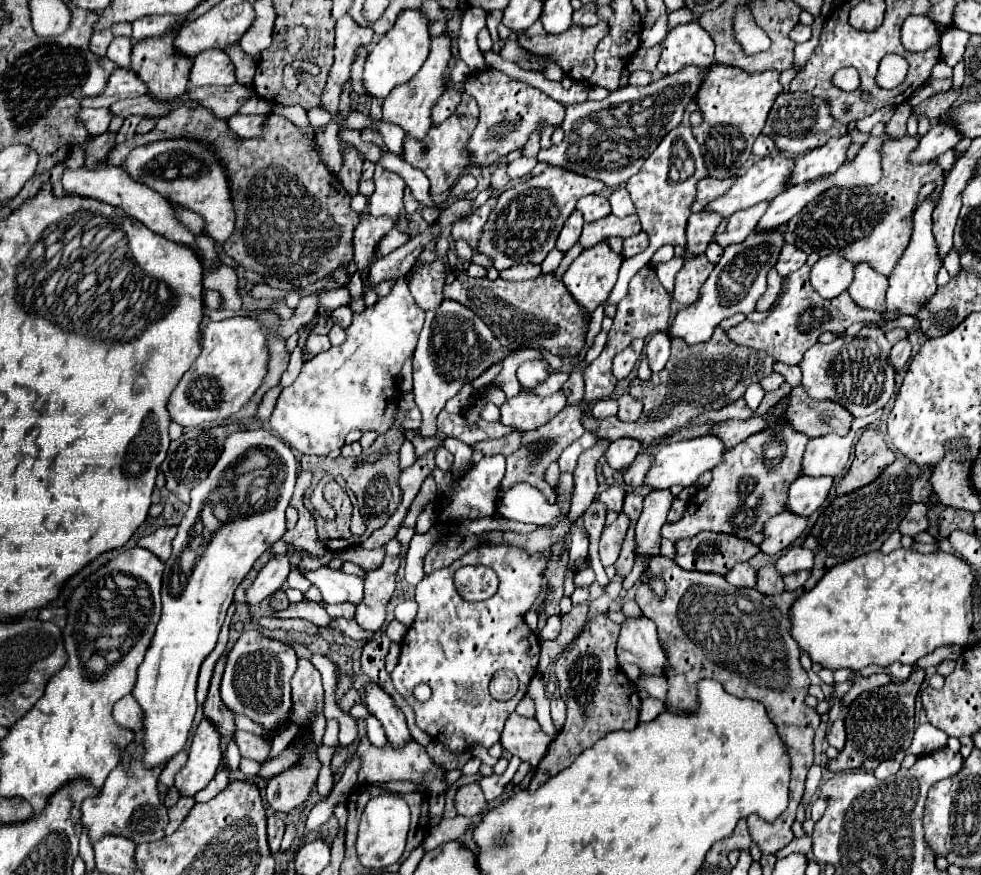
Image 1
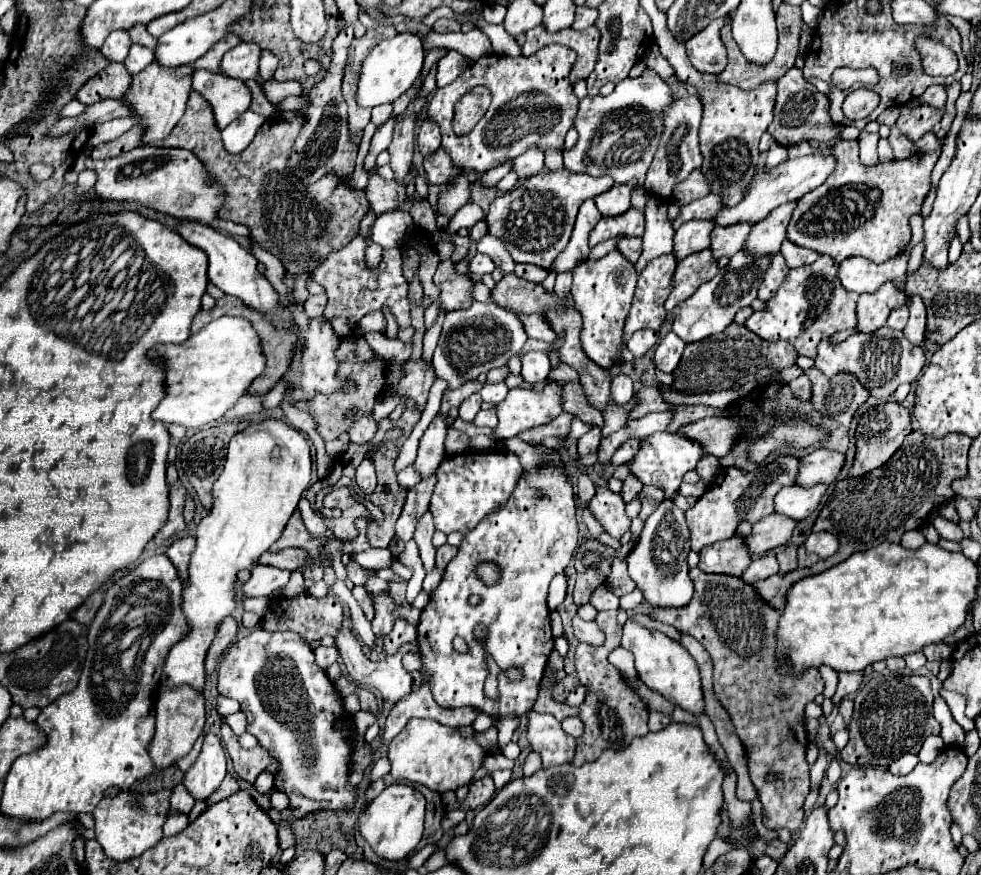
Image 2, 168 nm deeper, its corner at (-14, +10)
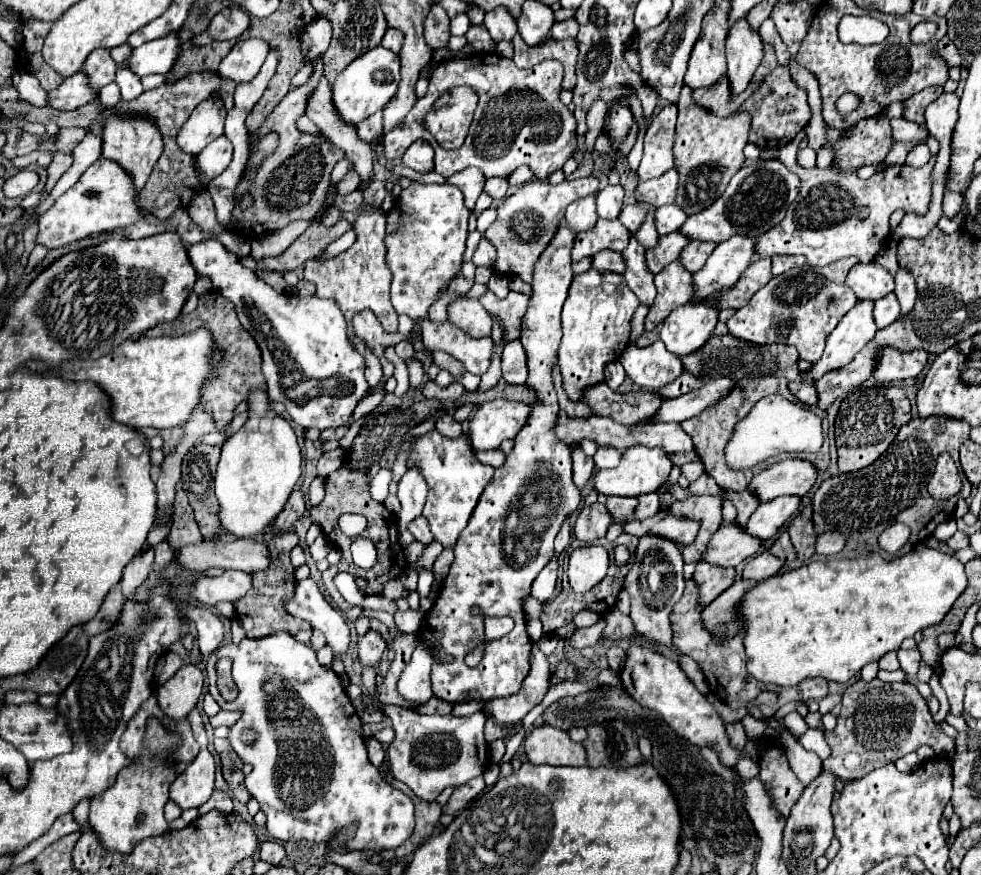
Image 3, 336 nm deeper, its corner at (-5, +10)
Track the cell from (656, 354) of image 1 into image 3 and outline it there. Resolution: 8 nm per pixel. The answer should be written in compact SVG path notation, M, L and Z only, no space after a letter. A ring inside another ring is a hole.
M655 341L649 347L637 347L635 343L629 343L619 361L625 367L627 377L635 385L649 391L659 391L683 373L681 359L669 353L663 341Z

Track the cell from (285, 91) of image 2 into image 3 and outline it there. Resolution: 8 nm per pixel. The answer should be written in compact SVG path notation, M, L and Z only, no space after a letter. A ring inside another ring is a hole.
M307 63L307 65L305 65L305 67L301 67L301 69L299 69L299 73L293 77L291 87L299 87L299 85L307 83L307 81L309 81L309 77L311 77L311 73L313 73L313 63Z

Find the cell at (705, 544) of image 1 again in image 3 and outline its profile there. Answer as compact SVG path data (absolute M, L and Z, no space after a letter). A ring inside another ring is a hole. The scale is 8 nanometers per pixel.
M697 563L695 575L693 575L695 583L699 585L699 605L709 605L715 597L719 597L727 587L733 585L735 581L735 569L729 567L717 567L717 565L709 565L709 563Z

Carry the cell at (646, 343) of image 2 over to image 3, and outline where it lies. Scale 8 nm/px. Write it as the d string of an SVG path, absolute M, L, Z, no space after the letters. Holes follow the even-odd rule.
M639 305L637 311L633 313L633 319L631 319L631 341L633 343L643 335L643 319L647 313L649 313L649 307L645 305Z

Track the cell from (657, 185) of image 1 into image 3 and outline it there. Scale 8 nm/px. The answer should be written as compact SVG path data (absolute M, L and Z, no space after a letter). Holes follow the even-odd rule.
M667 105L657 115L645 133L645 153L637 175L641 181L661 177L673 167L673 137L675 137L677 105Z

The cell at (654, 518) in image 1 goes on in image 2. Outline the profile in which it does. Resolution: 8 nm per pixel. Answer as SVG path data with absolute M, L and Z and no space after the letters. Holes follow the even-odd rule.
M664 499L658 509L646 519L642 535L628 555L628 573L636 587L642 589L644 599L656 607L684 607L692 597L692 581L688 577L688 557L690 533L684 521L684 511L674 505L672 499Z

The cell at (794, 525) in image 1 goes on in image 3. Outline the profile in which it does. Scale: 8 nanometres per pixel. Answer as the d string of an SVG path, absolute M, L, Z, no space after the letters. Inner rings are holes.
M721 525L711 537L701 561L719 567L737 567L761 549L761 541L739 529L739 525Z

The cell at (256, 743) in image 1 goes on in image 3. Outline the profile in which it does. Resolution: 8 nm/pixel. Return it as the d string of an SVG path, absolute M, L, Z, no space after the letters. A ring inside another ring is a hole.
M241 710L236 711L219 711L215 717L211 717L209 719L209 723L213 725L213 727L221 727L221 725L227 725L227 727L231 727L233 725L233 721L237 721L241 715Z

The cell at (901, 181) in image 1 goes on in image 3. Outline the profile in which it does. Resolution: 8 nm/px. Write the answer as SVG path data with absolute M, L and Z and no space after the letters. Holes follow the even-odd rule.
M801 130L779 153L779 161L801 179L801 189L797 201L789 205L789 213L781 225L773 227L769 233L763 233L757 241L757 257L773 255L805 255L807 263L813 267L823 267L843 257L859 257L861 263L873 261L881 245L889 239L889 215L897 209L905 213L927 213L931 205L931 187L933 187L933 165L931 157L923 167L915 169L909 165L885 167L877 175L861 181L855 173L841 173L831 167L827 169L801 169L797 165L797 151L800 142L806 137ZM861 205L869 205L871 215L861 221L857 217Z

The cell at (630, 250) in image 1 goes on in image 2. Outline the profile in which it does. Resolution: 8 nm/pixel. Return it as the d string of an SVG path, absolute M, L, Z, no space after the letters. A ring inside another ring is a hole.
M624 237L624 239L618 243L618 249L622 251L622 255L624 255L630 263L636 263L636 259L638 259L640 253L642 253L642 239L640 239L640 237Z

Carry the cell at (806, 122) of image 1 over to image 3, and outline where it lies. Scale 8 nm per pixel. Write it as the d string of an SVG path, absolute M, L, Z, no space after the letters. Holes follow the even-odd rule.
M777 65L773 73L765 75L765 81L759 85L759 89L749 99L745 99L745 103L737 111L739 113L747 111L751 115L749 143L757 145L759 149L781 149L801 129L805 129L807 121L811 119L811 109L807 105L807 93L791 81L789 67L783 67L783 65Z

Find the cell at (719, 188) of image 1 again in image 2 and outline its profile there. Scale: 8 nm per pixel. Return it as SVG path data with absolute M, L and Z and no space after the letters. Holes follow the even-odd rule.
M694 169L690 177L674 189L674 199L680 205L688 205L696 199L706 197L708 193L710 193L710 183L706 181L706 175L702 173L702 169Z

